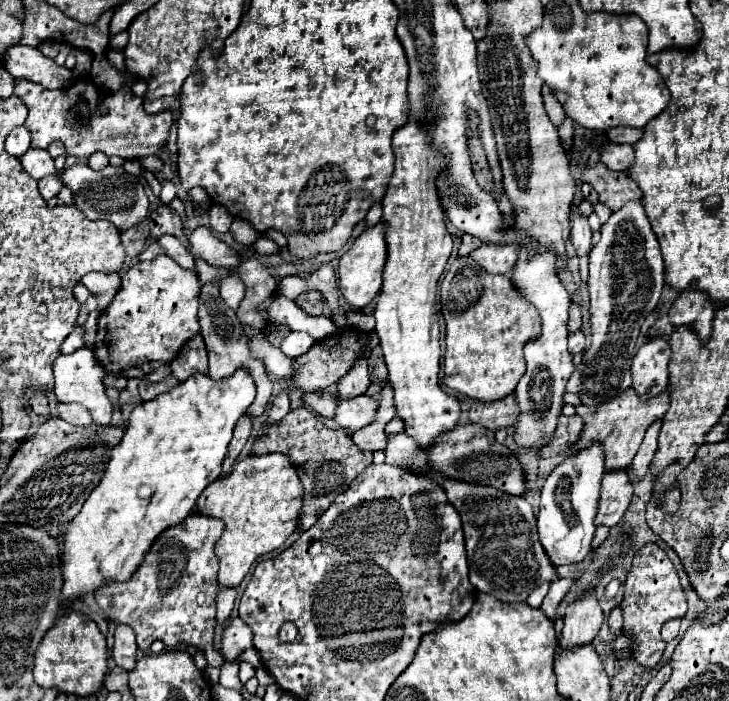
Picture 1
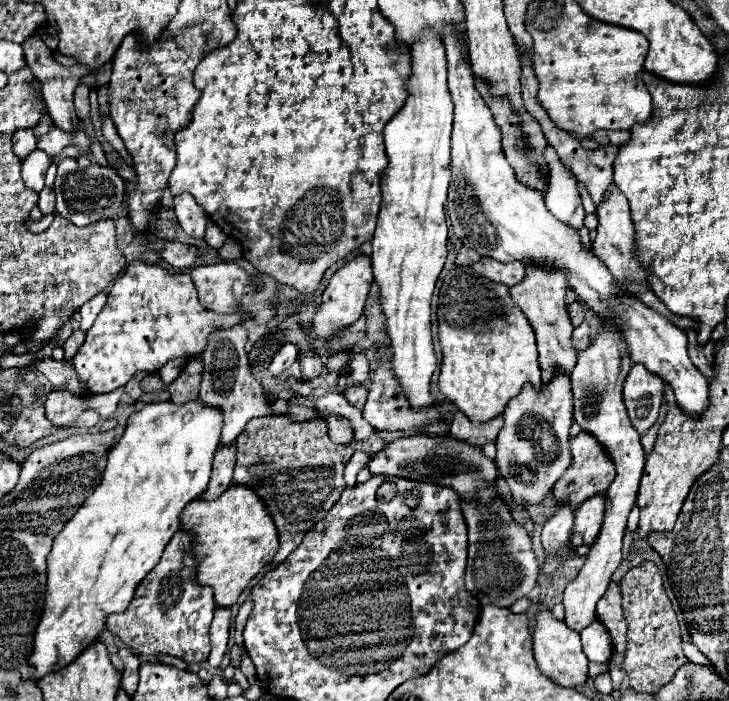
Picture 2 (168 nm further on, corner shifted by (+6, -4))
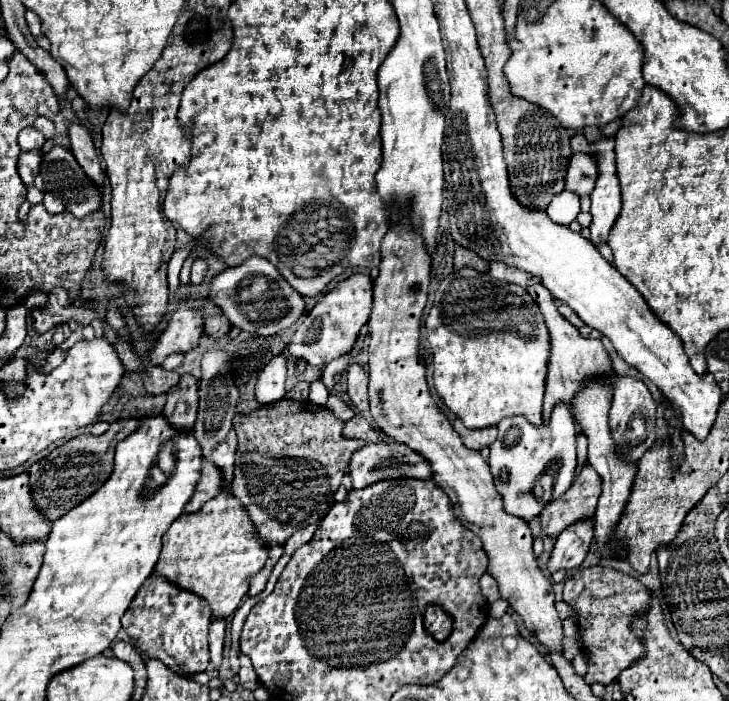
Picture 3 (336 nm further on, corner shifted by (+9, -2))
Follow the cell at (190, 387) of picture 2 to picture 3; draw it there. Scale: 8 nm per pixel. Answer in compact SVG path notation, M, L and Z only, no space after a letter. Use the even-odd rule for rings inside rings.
M183 376L177 388L169 390L163 416L179 432L193 428L197 416L197 380L193 376Z

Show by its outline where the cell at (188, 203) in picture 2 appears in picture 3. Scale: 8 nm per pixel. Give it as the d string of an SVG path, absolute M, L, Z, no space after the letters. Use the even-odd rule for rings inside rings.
M181 248L181 250L175 250L171 262L169 262L169 290L171 294L175 294L179 290L179 272L181 272L181 266L185 262L185 258L189 256L189 248Z

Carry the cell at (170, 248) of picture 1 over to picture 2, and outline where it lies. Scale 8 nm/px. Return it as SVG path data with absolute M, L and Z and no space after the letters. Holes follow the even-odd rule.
M236 262L196 266L196 268L188 268L188 274L198 290L202 306L212 312L234 312L238 306L244 306L244 310L258 322L268 322L270 318L276 316L276 306L272 304L272 300L276 298L278 282L266 274L250 276Z

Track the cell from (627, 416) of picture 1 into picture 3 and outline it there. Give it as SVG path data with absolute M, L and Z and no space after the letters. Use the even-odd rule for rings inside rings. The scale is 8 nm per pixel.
M585 466L571 488L557 502L545 506L545 510L539 514L543 532L551 538L557 538L567 526L593 518L599 494L601 478L591 466Z

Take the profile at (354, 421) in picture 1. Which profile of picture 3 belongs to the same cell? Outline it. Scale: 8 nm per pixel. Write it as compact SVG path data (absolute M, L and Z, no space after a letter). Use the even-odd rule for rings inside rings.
M395 224L389 228L389 232L383 236L381 244L381 264L379 264L379 276L373 286L373 312L367 322L369 326L369 400L371 400L371 416L375 424L381 428L383 434L393 438L399 444L409 446L417 454L421 454L433 472L433 482L449 496L453 502L455 518L469 530L473 530L489 556L489 568L487 572L497 580L499 594L503 600L509 602L509 606L523 618L527 630L535 634L535 638L541 642L541 648L551 650L563 650L563 628L561 620L555 610L553 600L553 584L551 580L539 570L537 558L533 554L533 538L531 530L525 520L517 520L515 516L507 514L503 510L501 496L497 494L493 486L493 476L489 474L489 464L481 458L477 450L469 450L463 446L459 434L453 430L449 420L443 416L439 406L433 402L433 396L429 392L427 380L425 380L425 366L419 358L419 318L423 314L425 302L427 302L427 288L429 288L429 254L425 238L417 230L409 230L407 226Z

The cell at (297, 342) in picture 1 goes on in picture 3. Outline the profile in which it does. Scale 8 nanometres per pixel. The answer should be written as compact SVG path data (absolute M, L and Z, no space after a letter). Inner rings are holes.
M275 356L259 374L257 386L255 386L255 398L261 404L271 404L279 402L285 398L285 374L287 374L287 364L285 356Z

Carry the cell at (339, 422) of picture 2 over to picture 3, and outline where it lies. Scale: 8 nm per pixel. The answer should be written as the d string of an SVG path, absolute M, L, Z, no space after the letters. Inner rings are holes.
M355 416L353 420L345 422L345 438L361 438L365 442L385 442L385 438L381 438L379 430L363 416Z

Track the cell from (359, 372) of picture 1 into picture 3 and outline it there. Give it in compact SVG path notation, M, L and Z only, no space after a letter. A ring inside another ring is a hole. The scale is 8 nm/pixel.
M351 364L347 370L347 394L351 402L357 406L357 410L367 412L369 410L369 396L367 396L369 378L359 364Z

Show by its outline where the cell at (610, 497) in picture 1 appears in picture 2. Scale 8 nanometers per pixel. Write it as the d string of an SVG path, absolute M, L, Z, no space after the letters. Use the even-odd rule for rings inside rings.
M596 494L590 500L582 502L576 510L576 536L572 538L572 546L592 544L602 528L602 520L606 514L606 496Z

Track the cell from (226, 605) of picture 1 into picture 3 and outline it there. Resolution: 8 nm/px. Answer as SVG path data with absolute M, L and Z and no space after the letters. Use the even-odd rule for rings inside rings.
M213 620L209 628L209 650L211 650L211 662L215 666L221 666L223 642L225 642L225 620Z

